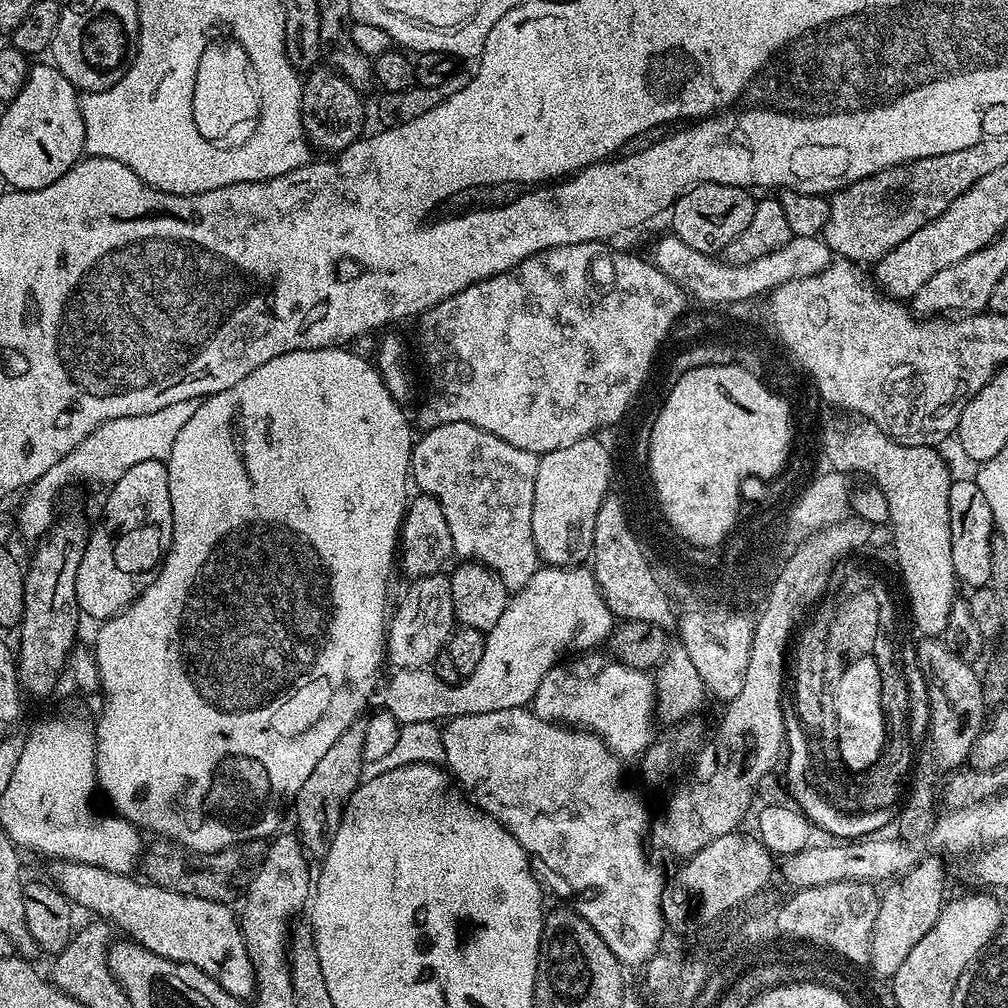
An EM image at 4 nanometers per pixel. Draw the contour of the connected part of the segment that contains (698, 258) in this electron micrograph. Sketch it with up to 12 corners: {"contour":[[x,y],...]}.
{"contour":[[665,234],[651,263],[707,300],[776,282],[776,260],[730,264]]}

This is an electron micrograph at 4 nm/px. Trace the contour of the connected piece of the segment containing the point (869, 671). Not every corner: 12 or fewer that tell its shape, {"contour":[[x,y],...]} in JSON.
{"contour":[[874,656],[834,681],[840,748],[852,768],[884,752],[882,675]]}

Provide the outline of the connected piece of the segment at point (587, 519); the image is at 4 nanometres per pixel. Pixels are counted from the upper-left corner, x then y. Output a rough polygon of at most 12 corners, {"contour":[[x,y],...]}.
{"contour":[[600,438],[540,456],[534,546],[548,566],[592,555],[614,480]]}

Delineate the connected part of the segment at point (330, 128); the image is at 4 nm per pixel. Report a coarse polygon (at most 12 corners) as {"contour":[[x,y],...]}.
{"contour":[[331,66],[303,77],[308,143],[335,154],[365,135],[364,100]]}

